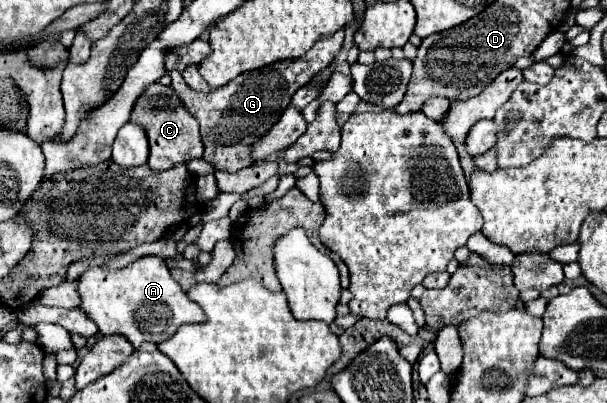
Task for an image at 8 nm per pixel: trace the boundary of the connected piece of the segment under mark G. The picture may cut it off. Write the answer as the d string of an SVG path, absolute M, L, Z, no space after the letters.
M338 30L332 36L322 36L316 40L316 44L300 58L294 60L278 60L270 66L264 66L256 72L242 72L232 82L212 88L210 92L198 92L192 90L182 74L178 70L172 70L172 86L180 94L186 108L200 120L202 130L202 142L204 142L204 160L210 162L216 170L226 172L238 172L244 166L250 166L254 160L248 158L248 144L252 144L256 138L260 138L276 120L280 118L280 112L284 112L290 104L292 94L302 88L316 72L326 68L334 56L342 50L344 42L344 30Z

